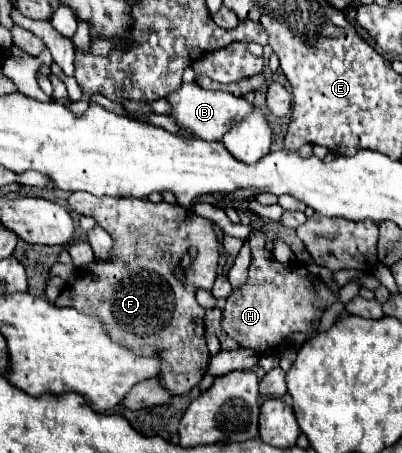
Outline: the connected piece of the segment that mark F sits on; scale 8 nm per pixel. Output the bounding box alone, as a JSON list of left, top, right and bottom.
[56,191,220,395]

